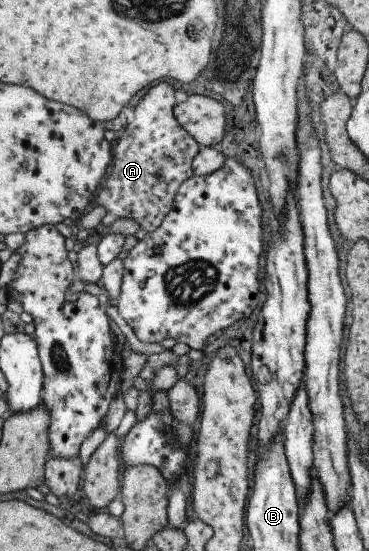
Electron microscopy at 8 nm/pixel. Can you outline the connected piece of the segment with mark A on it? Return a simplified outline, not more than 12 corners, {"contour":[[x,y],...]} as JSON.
{"contour":[[149,87],[112,144],[90,206],[145,233],[192,177],[199,147]]}

